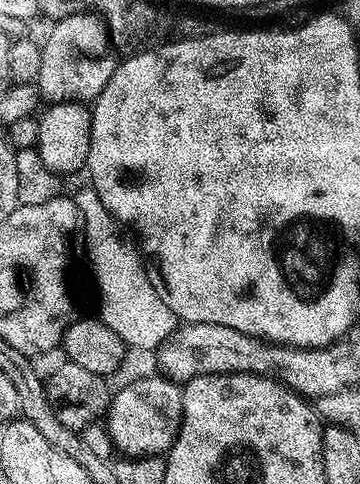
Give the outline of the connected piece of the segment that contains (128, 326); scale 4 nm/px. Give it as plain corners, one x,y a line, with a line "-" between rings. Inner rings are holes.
85,188
75,191
74,197
82,219
82,242
84,238
88,245
88,262
92,265
92,274
96,277
97,288
100,289
100,321
118,332
125,347
156,350
177,330
176,314
170,312
166,300
158,296
155,281
151,277
148,279
148,270
144,267
145,259
137,243
131,237
124,238
125,231
121,223
105,208
102,200
98,200
98,192

